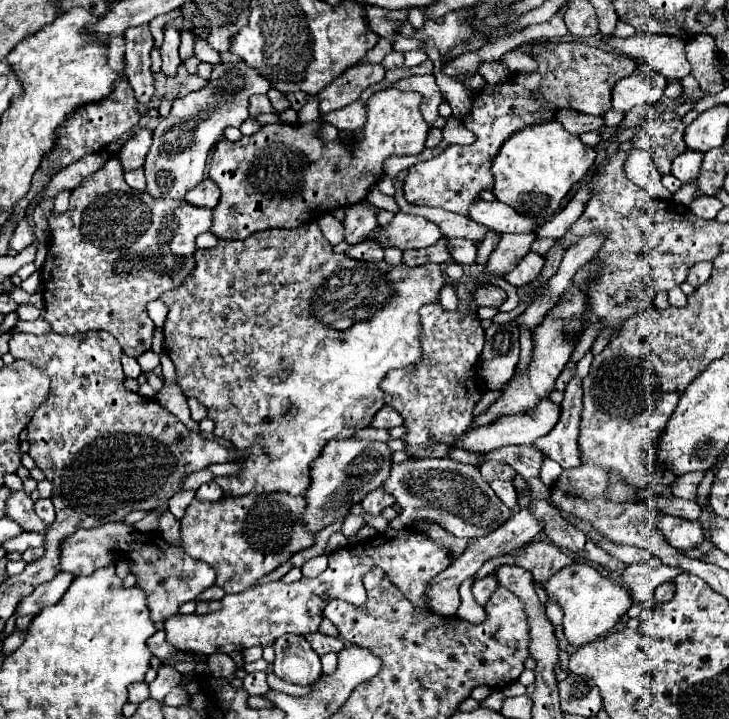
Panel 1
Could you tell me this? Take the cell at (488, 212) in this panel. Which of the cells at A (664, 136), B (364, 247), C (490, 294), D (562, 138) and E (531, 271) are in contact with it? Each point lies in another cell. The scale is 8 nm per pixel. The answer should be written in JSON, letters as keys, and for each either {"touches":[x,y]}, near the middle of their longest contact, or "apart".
{"A":"apart","B":"apart","C":"apart","D":{"touches":[516,210]},"E":"apart"}

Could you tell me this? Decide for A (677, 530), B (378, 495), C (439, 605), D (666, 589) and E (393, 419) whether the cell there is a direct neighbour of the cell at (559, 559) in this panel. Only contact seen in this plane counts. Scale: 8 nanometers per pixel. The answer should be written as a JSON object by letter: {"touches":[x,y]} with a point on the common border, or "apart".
{"A":"apart","B":"apart","C":{"touches":[490,559]},"D":"apart","E":"apart"}

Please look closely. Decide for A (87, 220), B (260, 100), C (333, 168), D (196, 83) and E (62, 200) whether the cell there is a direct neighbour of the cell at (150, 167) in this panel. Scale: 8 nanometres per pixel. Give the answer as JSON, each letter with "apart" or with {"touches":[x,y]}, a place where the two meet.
{"A":{"touches":[162,198]},"B":{"touches":[249,98]},"C":{"touches":[212,150]},"D":{"touches":[194,90]},"E":"apart"}

